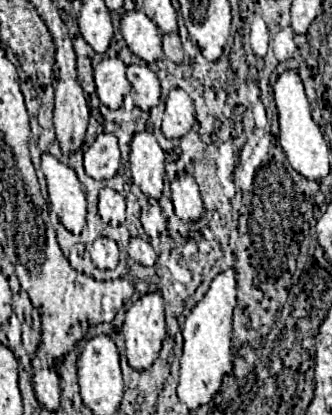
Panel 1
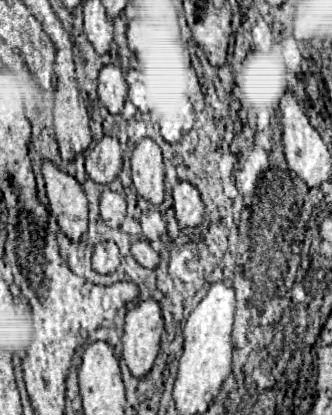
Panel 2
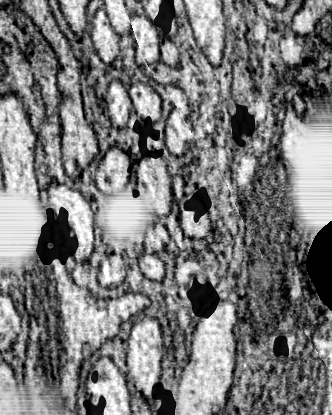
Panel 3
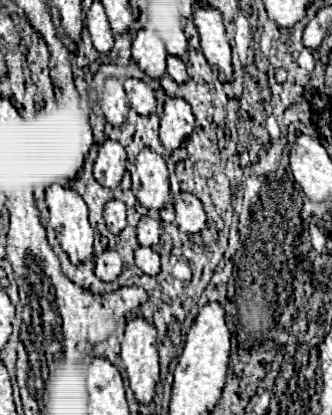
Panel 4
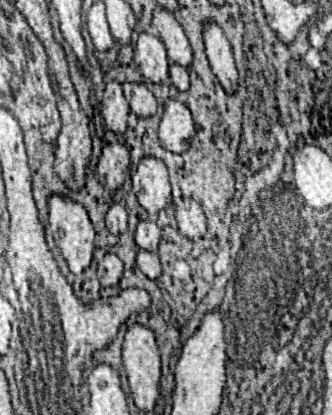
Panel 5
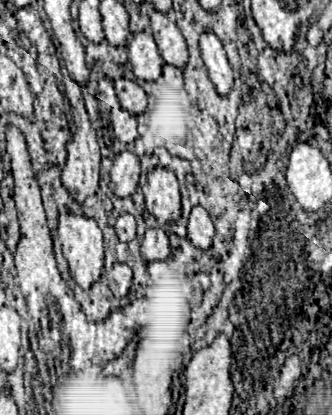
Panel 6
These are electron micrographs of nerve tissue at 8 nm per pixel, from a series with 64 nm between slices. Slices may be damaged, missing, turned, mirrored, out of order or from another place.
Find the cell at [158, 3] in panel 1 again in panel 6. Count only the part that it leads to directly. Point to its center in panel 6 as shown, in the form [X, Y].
[171, 46]

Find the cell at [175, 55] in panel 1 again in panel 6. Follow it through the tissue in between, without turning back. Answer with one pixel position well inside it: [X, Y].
[174, 79]

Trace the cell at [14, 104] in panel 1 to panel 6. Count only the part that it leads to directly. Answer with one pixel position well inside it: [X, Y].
[70, 352]

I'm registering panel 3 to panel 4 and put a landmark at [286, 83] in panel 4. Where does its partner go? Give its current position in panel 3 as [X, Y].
[281, 74]

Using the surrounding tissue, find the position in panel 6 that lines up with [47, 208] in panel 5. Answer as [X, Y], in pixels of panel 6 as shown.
[56, 214]

